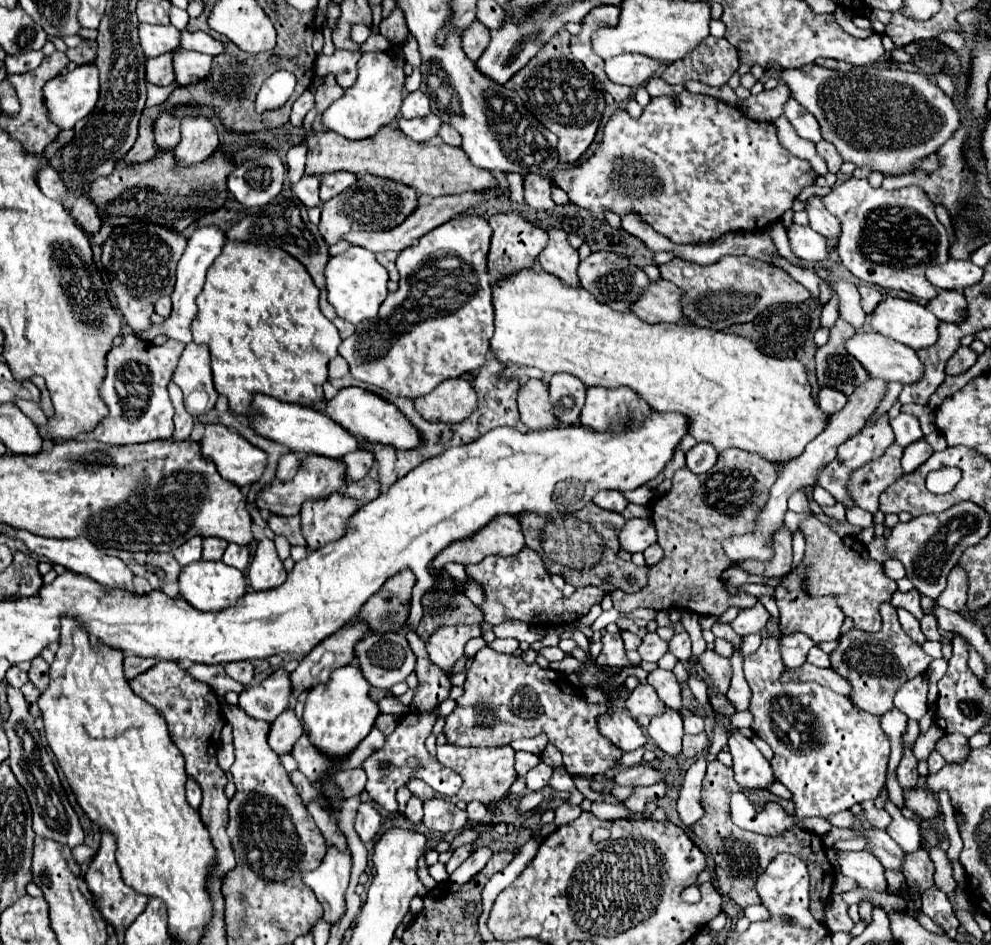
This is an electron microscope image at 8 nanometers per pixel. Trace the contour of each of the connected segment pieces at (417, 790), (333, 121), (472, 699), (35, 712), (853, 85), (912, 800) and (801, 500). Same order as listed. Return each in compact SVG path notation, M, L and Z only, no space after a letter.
M411 779L409 783L407 783L407 789L411 791L411 795L415 795L417 799L421 799L421 801L427 801L427 799L433 799L437 793L427 785L427 783L423 783L421 779Z
M387 51L365 53L359 59L359 77L353 87L345 91L345 95L333 101L323 113L325 129L335 131L347 139L367 139L377 133L379 127L391 123L403 103L403 61L395 61L395 57Z
M483 647L467 673L465 681L465 693L457 699L455 711L447 717L443 733L447 735L449 743L459 747L497 747L497 745L509 745L515 739L521 737L537 737L540 733L546 734L549 741L559 749L563 759L563 765L571 777L577 775L605 775L609 769L613 769L621 761L621 751L609 743L599 731L597 731L597 719L601 711L607 711L603 703L589 703L583 695L583 691L575 689L569 679L563 673L555 673L553 669L543 669L537 663L527 665L521 657L495 653L489 647Z
M27 683L23 689L21 689L21 693L25 695L25 701L27 701L27 707L29 707L29 713L37 719L39 715L41 715L41 711L39 711L39 707L37 707L37 699L39 699L39 695L41 695L41 691L33 685L33 683Z
M811 63L799 69L781 69L779 79L791 89L793 99L797 99L797 103L801 103L801 107L805 107L819 121L823 139L835 145L843 161L851 161L857 167L867 165L885 175L911 171L917 159L935 153L959 129L959 111L953 101L935 83L919 73L907 73L881 65L855 67L853 71L831 71Z
M915 787L909 791L903 791L903 797L905 797L905 807L917 813L919 817L927 817L929 821L939 817L939 801L931 791Z
M797 491L793 497L789 497L789 509L797 511L797 513L809 513L809 501L805 497L803 491Z

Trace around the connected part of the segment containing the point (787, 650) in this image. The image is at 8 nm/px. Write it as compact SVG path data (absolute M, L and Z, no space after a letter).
M781 635L781 655L783 663L791 669L801 667L807 661L807 653L813 647L807 635Z

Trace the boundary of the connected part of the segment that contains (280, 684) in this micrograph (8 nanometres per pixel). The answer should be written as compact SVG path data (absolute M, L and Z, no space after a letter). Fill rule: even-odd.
M277 669L263 683L247 687L239 695L239 707L247 711L249 717L273 723L289 705L291 681L289 673Z

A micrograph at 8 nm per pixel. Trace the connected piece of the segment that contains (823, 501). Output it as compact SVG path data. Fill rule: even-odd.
M815 487L815 489L813 489L813 499L815 499L821 507L827 507L827 505L835 505L835 503L837 503L837 501L833 499L833 495L827 493L827 491L821 489L821 487Z

